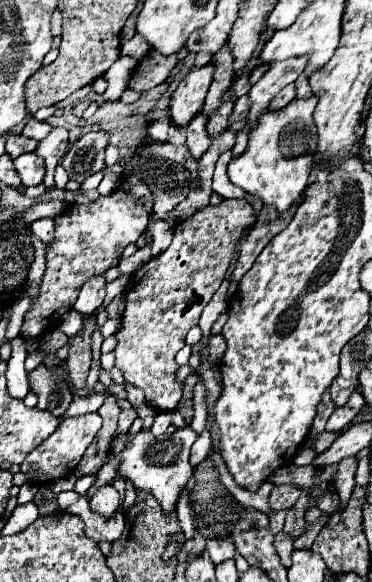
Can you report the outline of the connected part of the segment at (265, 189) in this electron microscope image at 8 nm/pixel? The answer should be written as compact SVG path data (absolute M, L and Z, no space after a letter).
M318 98L292 100L284 110L264 112L256 130L252 130L248 148L228 164L228 178L240 186L246 194L262 200L266 206L274 206L278 214L286 212L304 192L310 172L314 168L314 152L318 146L318 132L312 120Z

